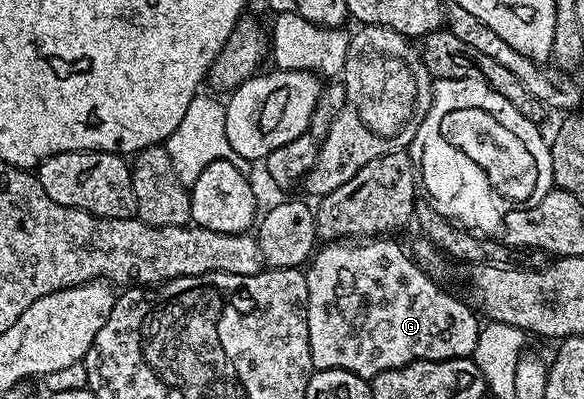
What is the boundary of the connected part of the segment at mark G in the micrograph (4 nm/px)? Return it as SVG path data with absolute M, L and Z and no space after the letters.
M393 239L329 241L310 258L305 271L307 333L316 370L343 369L372 380L387 369L420 359L472 356L482 329L478 312L448 295Z

